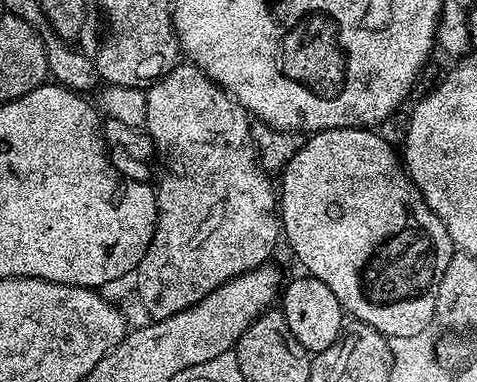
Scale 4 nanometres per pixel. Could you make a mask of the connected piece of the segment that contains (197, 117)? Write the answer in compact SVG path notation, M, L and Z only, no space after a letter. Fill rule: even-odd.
M181 62L161 79L150 84L146 93L146 120L144 131L149 133L153 140L156 159L161 159L161 185L156 185L157 194L157 228L153 231L153 237L149 243L149 248L145 256L135 269L137 276L137 296L141 299L141 304L145 307L145 312L150 321L166 320L191 306L195 306L211 290L223 286L231 278L235 278L244 272L250 272L260 268L262 264L270 263L274 258L273 251L277 248L277 240L282 239L281 221L279 219L279 196L275 191L275 184L271 181L270 173L266 172L259 163L259 157L254 141L249 138L249 125L251 117L245 108L230 93L226 92L220 84L216 84L213 77L207 75L205 69L197 67L193 62Z

